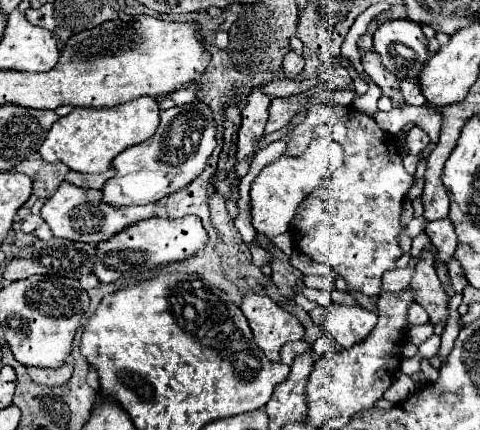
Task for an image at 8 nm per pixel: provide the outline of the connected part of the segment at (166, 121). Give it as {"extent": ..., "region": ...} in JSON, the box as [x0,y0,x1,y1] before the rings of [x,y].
{"extent":[102,100,216,206],"region":[[[194,100],[164,110],[160,118],[160,126],[150,140],[132,146],[114,158],[116,176],[104,184],[102,202],[112,206],[150,204],[184,188],[204,170],[208,156],[216,148],[216,122],[210,106]]]}

